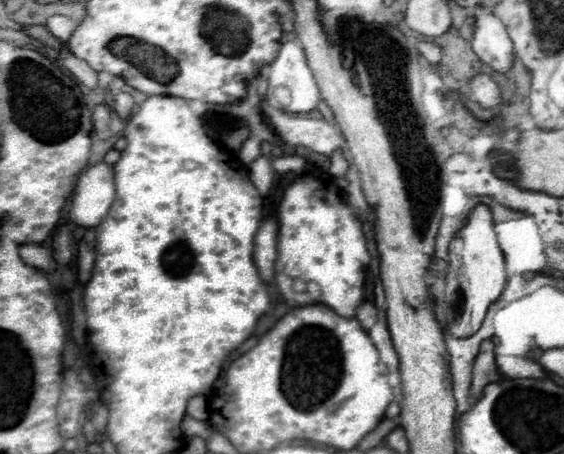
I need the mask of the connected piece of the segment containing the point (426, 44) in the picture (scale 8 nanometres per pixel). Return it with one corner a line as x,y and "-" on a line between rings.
420,41
418,51
430,65
440,65
442,59
444,59
444,49
440,45
430,43
430,41

